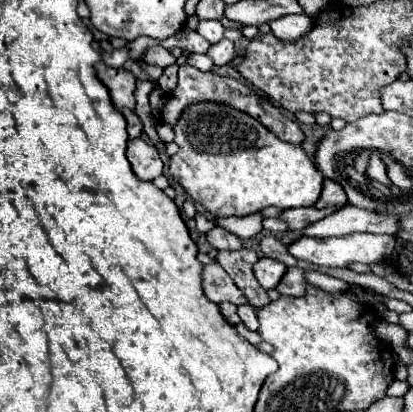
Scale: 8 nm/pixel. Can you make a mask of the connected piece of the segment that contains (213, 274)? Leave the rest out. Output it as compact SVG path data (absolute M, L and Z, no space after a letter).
M218 263L204 267L204 293L214 303L230 301L234 305L248 305L244 293L234 285L234 281Z

